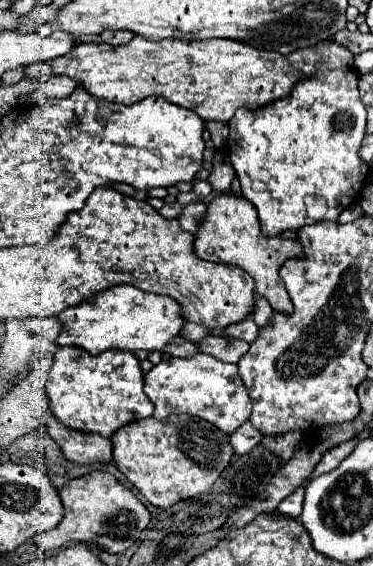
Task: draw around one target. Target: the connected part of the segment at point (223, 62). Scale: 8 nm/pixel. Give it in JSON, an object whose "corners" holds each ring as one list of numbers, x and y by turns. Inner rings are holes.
{"corners":[[136,35,130,43,112,47,104,41,80,41,66,55,52,61,54,75,68,75,92,97,112,103,132,105,150,95,160,95,170,103,192,109,204,121,228,123,238,107,258,109,270,101,288,97,292,87,304,77,324,69,352,67,354,55,338,43,322,41,290,55,254,49,240,41,208,39,150,41]]}

